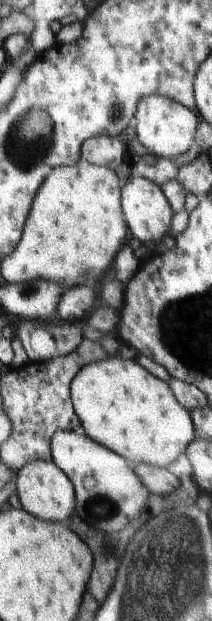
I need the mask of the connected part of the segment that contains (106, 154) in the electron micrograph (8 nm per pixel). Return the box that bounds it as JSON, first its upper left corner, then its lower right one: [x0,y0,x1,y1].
[81,136,126,170]

